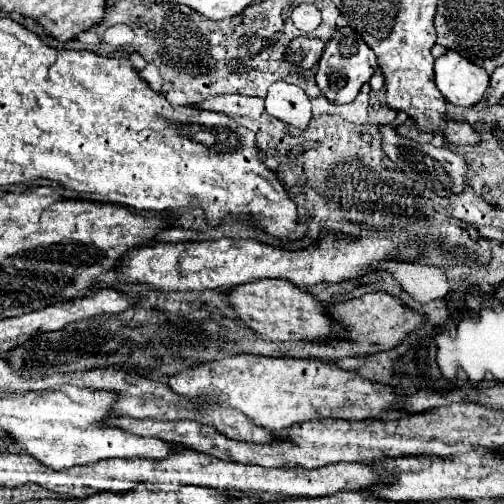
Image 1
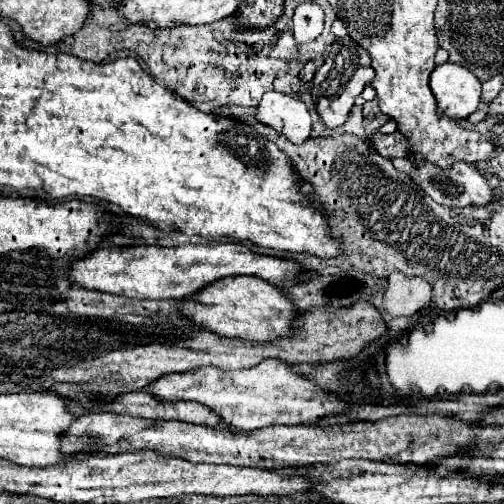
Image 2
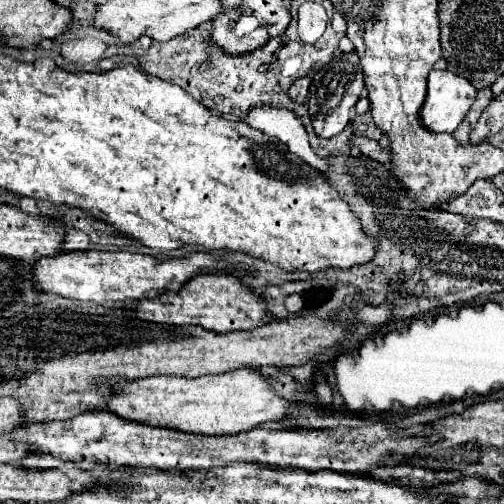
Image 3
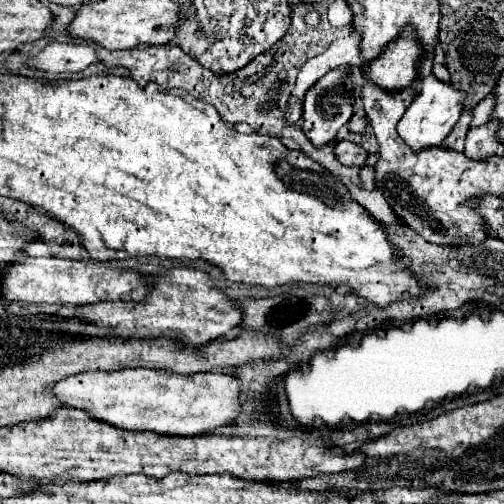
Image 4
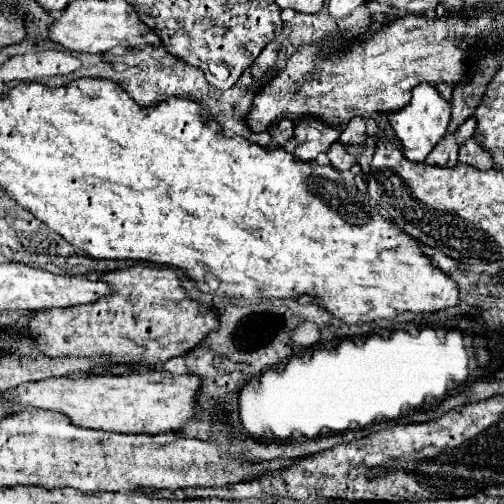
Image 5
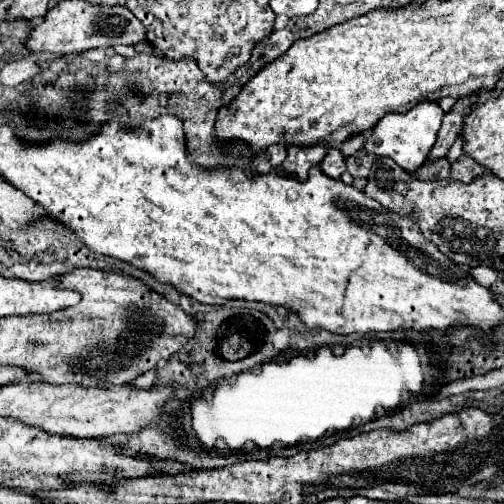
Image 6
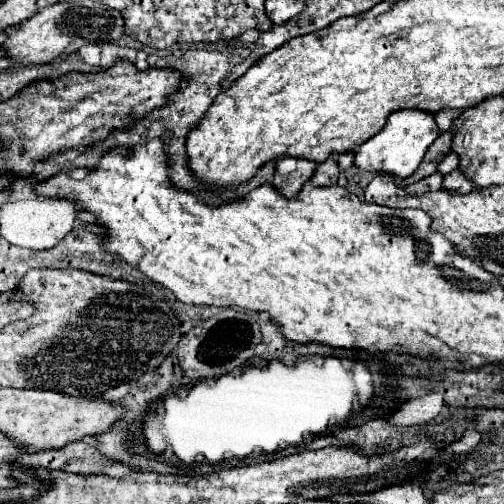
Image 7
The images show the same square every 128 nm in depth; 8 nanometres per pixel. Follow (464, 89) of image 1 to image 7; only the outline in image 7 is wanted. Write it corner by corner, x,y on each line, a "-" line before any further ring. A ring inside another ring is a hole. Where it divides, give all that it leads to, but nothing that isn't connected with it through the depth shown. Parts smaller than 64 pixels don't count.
400,110
392,112
384,124
384,128
360,144
356,148
356,160
354,164
362,170
376,170
376,172
390,172
394,176
406,178
410,176
418,164
422,162
428,146
438,138
438,124
434,120
432,112
420,112
420,110

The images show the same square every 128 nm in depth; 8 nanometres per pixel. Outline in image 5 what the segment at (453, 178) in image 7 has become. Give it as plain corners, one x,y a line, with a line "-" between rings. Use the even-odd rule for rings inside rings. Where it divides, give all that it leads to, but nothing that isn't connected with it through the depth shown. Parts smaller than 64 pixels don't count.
470,136
470,138
464,142
464,146
460,146
458,162
470,164
470,166
474,166
474,168
478,168
478,170
490,170
490,168
494,168
492,154
490,154
486,148
482,148
478,136

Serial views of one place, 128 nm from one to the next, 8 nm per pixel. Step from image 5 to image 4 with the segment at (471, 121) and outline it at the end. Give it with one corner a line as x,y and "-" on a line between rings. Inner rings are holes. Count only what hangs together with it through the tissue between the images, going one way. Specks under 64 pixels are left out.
490,92
490,94
474,108
474,120
472,120
470,126
482,126
482,124
486,124
486,122
490,120
492,108
494,108
494,100
496,100
496,94

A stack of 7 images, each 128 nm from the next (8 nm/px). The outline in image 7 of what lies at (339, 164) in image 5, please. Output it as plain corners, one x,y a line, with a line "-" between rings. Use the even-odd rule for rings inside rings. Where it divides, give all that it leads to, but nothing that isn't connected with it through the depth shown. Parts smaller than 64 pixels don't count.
330,156
328,160
320,162
314,176
312,176
312,184
314,186
330,186
330,184
336,184
338,182
338,176
340,176
340,166
338,162
334,160
334,156

